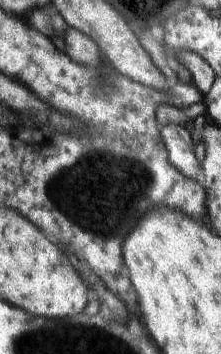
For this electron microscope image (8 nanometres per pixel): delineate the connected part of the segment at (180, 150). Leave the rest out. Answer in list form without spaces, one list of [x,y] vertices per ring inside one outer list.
[[[184,124],[160,126],[160,134],[167,150],[169,163],[182,171],[187,179],[195,179],[201,183],[201,164],[195,157],[193,139],[191,133],[185,129]]]

